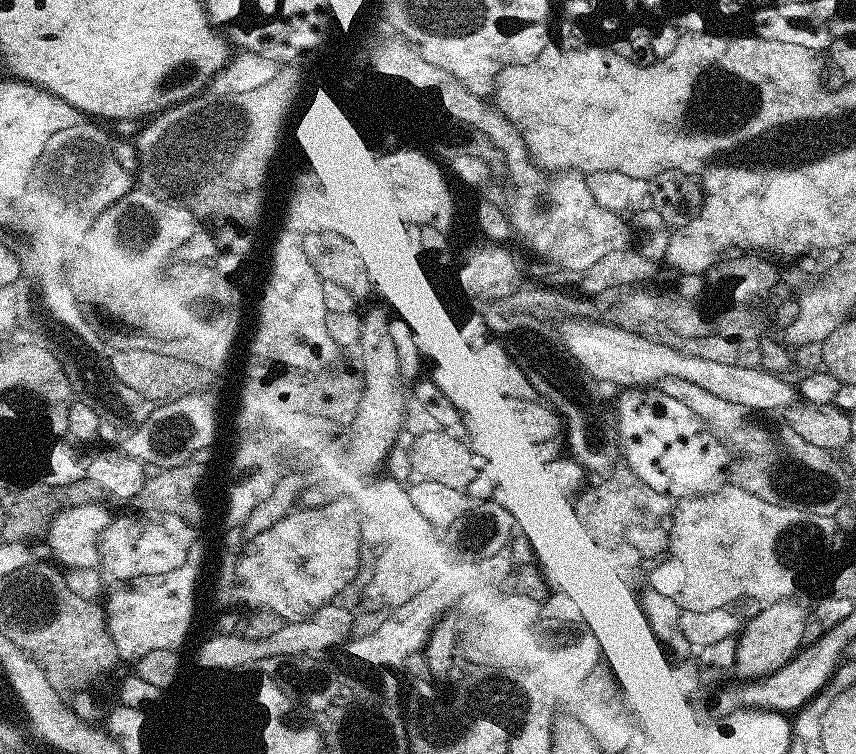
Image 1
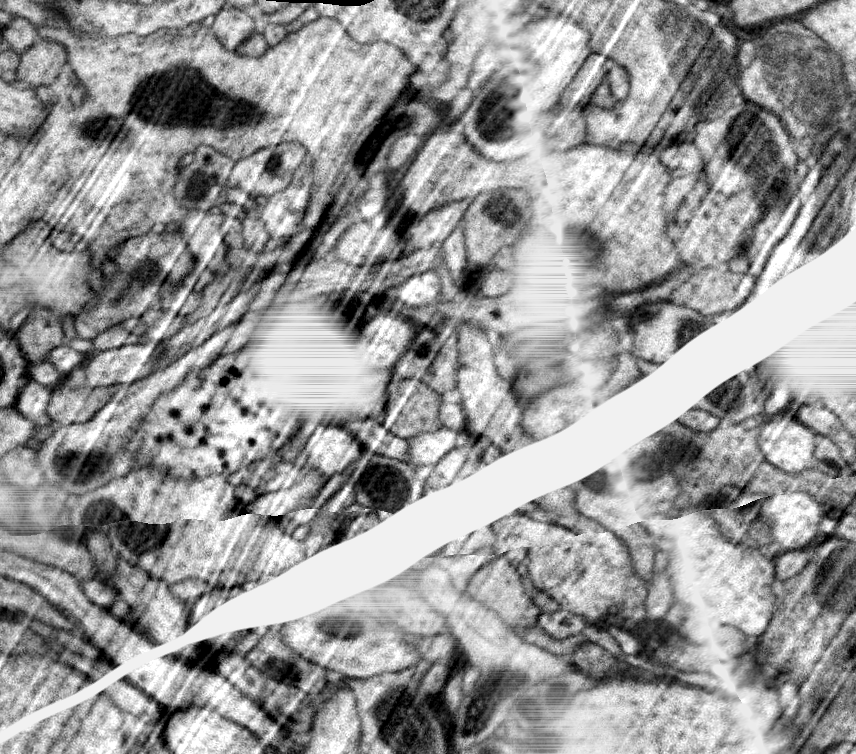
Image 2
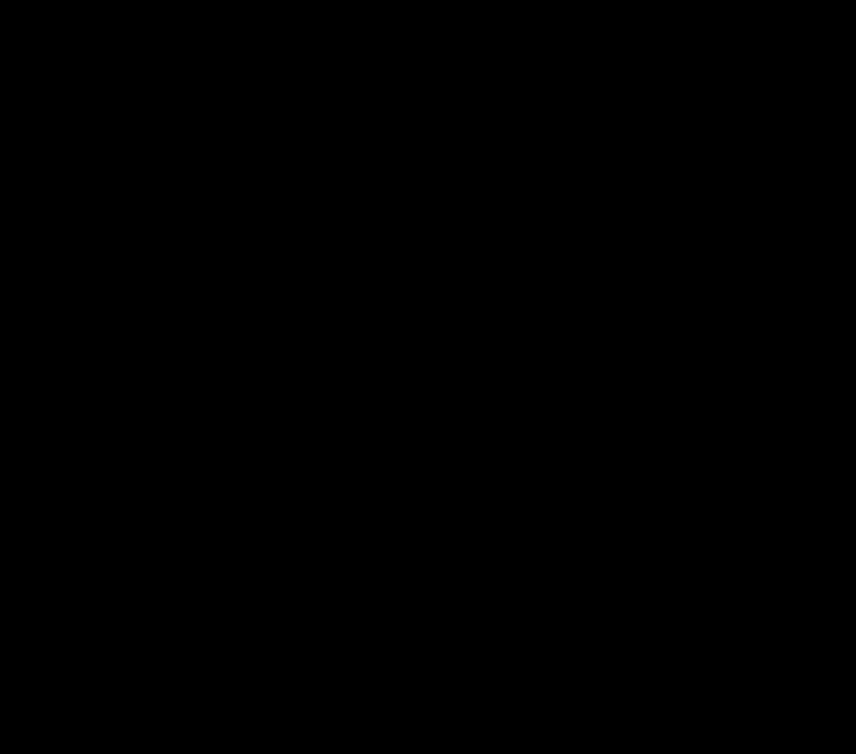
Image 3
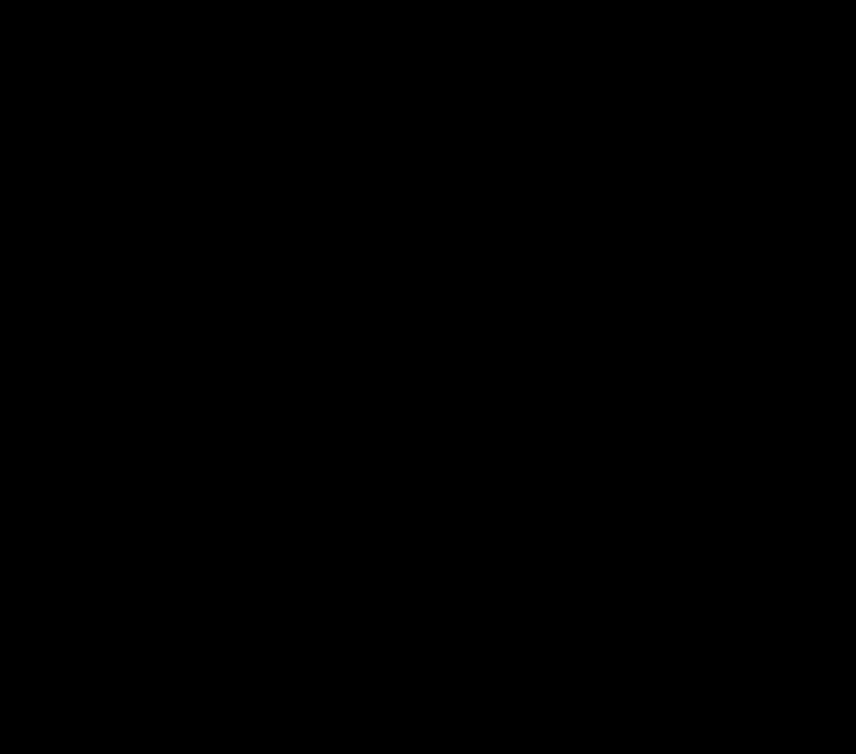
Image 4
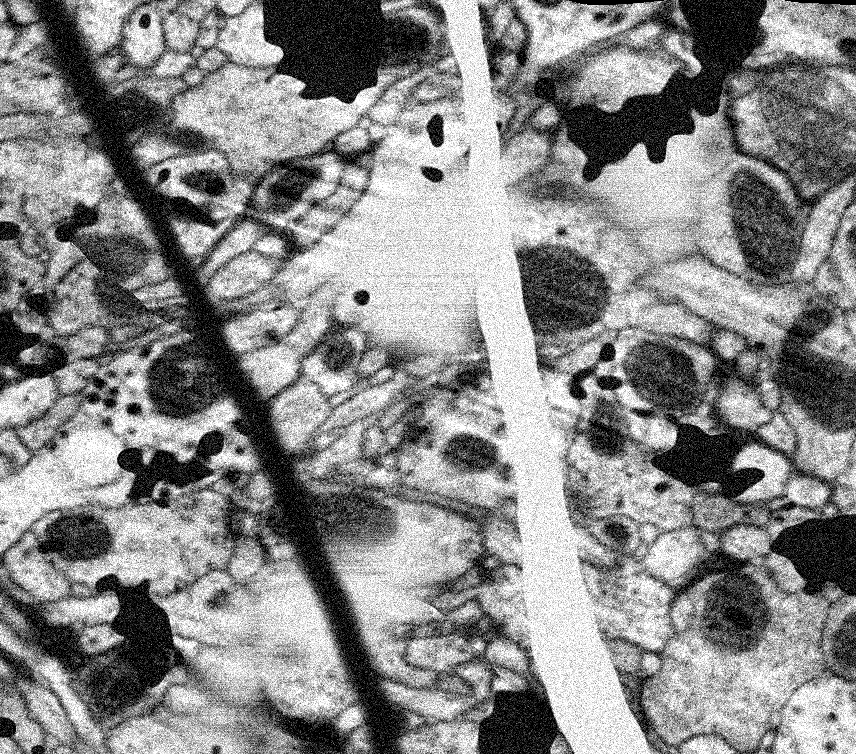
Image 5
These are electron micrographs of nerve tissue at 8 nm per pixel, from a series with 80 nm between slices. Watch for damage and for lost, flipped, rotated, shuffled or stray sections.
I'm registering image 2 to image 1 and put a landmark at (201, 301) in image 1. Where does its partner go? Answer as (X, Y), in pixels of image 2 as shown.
(686, 203)

